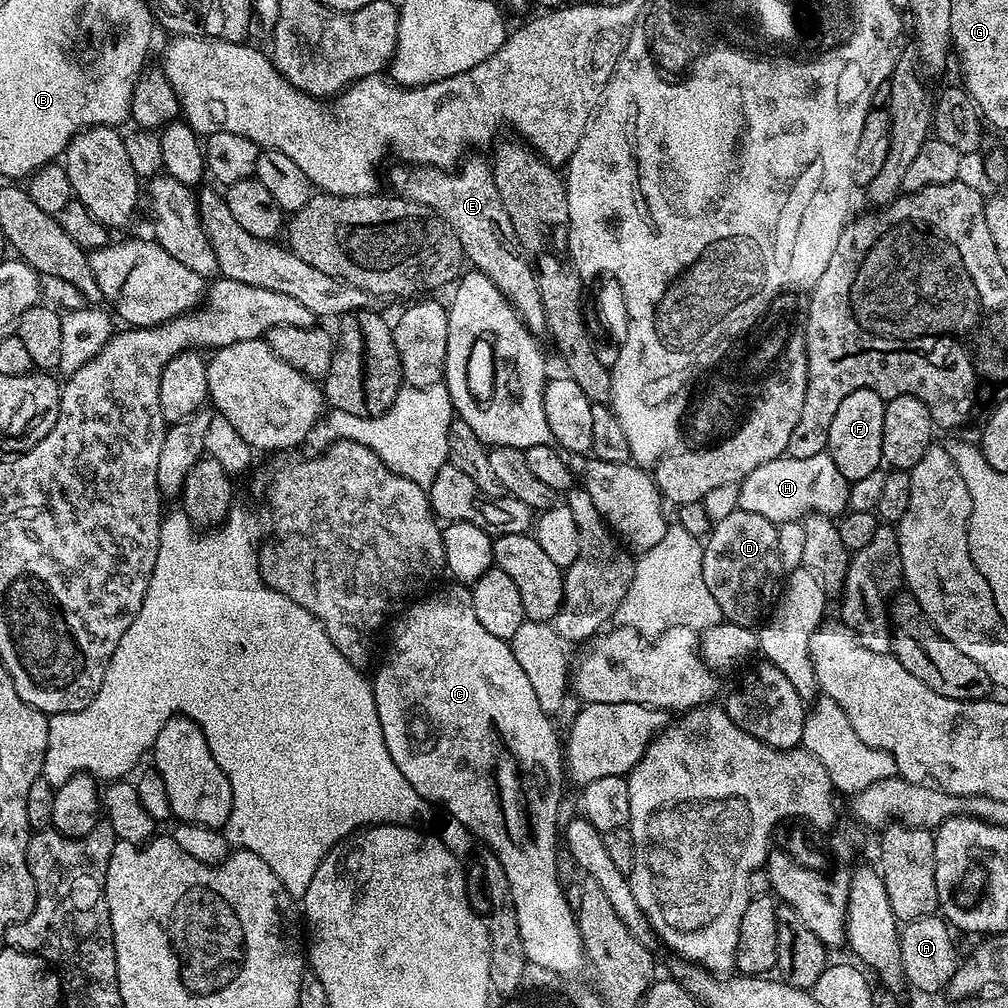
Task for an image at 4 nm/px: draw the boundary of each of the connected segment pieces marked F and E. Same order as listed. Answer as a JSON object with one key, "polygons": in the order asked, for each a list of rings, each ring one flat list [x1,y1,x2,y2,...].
{"polygons":[[[854,390,854,394,846,394,846,398,842,398,842,406,838,406,834,422,830,422,830,438,826,451,831,456,834,466,842,470,849,482,865,478,881,467,882,418,885,403,884,397,874,390]],[[469,155,459,165,458,170,442,168,426,168,423,166,396,166,386,180,392,183,391,191,403,196,405,200,413,200,433,208,439,216,458,234,458,242,462,242,465,261,475,271,486,274,494,286,511,304,512,309,520,316,527,328,534,334,545,331,542,298,536,285,536,269,531,260,523,255,518,242,518,234,514,234,506,210,502,206,502,198,498,198,498,186,494,186,492,166,487,159]]]}

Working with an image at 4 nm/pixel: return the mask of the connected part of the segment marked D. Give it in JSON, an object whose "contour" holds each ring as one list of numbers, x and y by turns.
{"contour":[[741,508,726,514,726,518,715,521,704,544,702,578,706,578,706,586,710,594,714,594,714,602,718,602,718,610,722,610,725,621,755,629,761,623,765,613,772,608,782,584,777,525,762,518,762,514,750,514]]}

